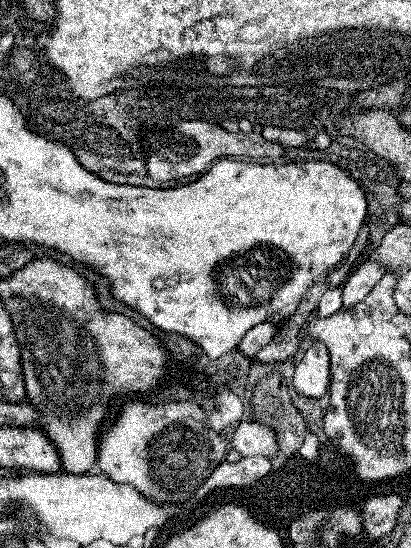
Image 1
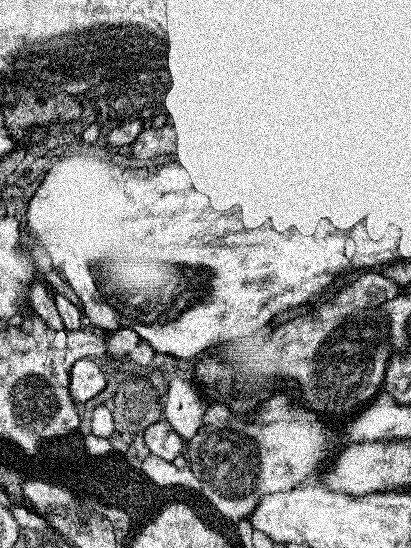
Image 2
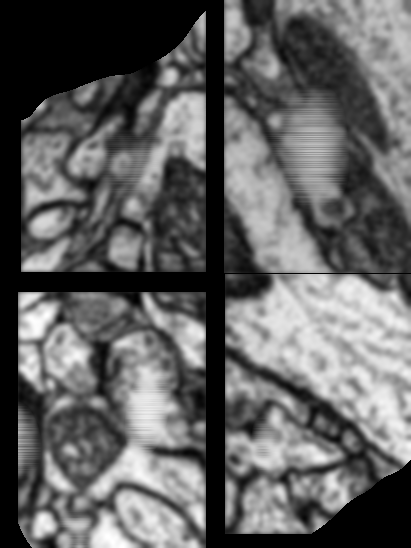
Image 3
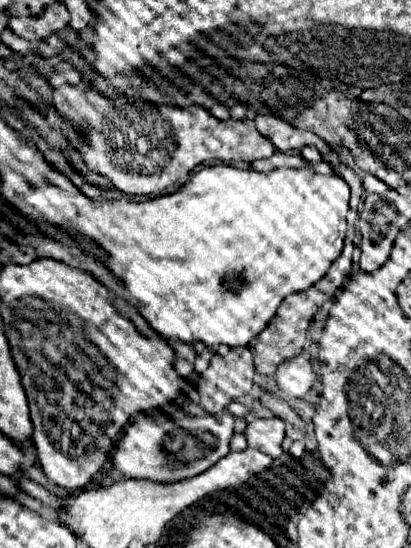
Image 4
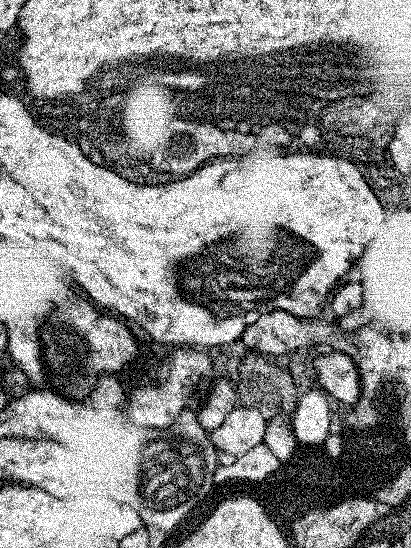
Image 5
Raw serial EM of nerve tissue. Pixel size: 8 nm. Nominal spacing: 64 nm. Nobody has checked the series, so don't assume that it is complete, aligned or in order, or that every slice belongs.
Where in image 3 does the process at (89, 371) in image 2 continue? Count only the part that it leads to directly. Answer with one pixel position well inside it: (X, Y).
(50, 223)

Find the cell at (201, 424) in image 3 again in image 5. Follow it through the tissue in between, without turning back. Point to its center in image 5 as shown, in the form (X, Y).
(162, 491)

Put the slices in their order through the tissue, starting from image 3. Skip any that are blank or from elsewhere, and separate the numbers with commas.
3, 5, 2, 1, 4

